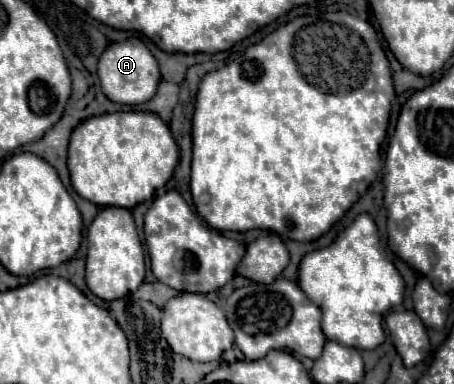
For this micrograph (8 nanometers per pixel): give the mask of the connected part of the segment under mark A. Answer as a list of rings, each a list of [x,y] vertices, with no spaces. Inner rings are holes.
[[[128,38],[122,42],[112,42],[98,60],[98,78],[102,92],[118,104],[142,104],[156,94],[160,82],[158,62],[140,38]]]

